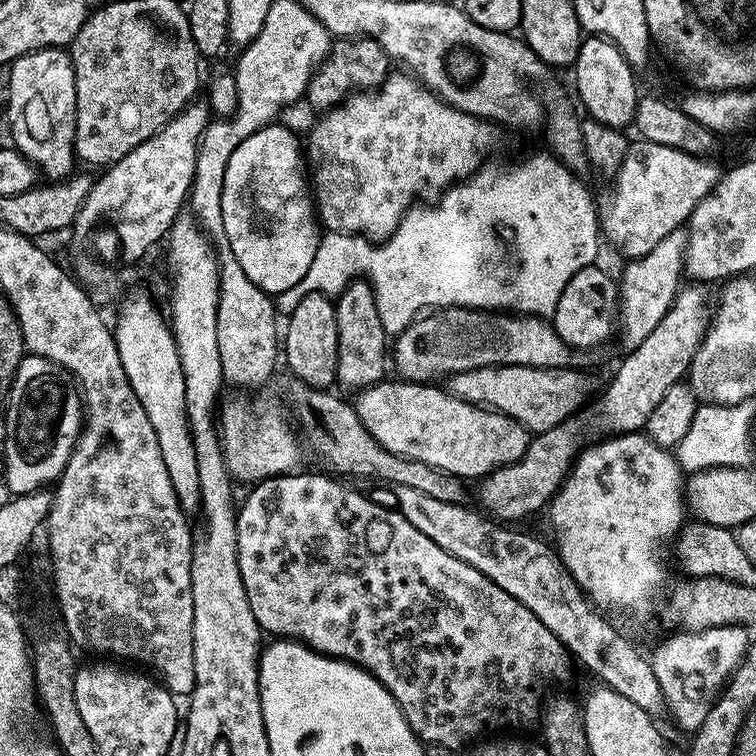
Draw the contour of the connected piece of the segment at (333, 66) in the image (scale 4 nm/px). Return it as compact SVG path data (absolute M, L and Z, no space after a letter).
M344 38L333 43L324 63L312 73L308 84L306 101L316 114L331 112L333 108L345 103L350 94L357 90L375 90L390 75L390 58L376 40L367 38Z

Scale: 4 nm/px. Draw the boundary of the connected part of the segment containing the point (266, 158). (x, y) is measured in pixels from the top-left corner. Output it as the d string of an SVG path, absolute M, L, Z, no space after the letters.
M273 122L241 142L238 150L230 154L230 162L226 166L222 218L230 250L234 250L234 258L238 258L238 266L246 270L246 278L250 278L250 282L266 293L279 294L298 286L298 282L306 278L306 270L310 270L310 262L314 262L322 232L318 227L318 213L306 175L306 156L302 151L301 137L299 140L280 122Z

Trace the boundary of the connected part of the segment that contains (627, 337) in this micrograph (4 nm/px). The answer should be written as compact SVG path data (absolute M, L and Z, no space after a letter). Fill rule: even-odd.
M683 227L675 228L650 254L629 259L624 273L618 276L620 311L618 313L619 336L625 349L637 348L652 333L654 326L666 318L666 310L676 300L676 293L682 287L680 276L685 275L684 248L688 245L688 233ZM624 331L624 333L622 333Z

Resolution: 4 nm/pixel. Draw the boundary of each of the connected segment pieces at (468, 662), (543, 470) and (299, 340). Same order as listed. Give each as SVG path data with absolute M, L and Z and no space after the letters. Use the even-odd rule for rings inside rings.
M299 472L259 481L249 491L253 492L245 498L244 505L239 505L236 513L238 570L242 574L242 586L250 602L250 610L254 610L254 618L261 630L267 635L269 632L269 637L299 640L307 648L313 648L323 656L333 656L335 660L346 660L365 668L392 695L394 702L398 702L406 722L412 727L412 733L425 745L437 744L459 750L463 744L471 745L489 734L503 733L500 732L503 728L516 728L519 724L530 723L532 719L535 721L538 704L536 706L532 700L520 700L520 692L534 687L539 680L564 680L571 674L574 660L564 643L553 632L546 630L546 626L542 626L542 622L538 622L538 618L530 614L530 610L526 610L522 602L506 594L502 586L490 582L486 574L454 558L454 554L446 554L446 550L442 550L438 542L430 542L430 538L426 538L422 530L414 530L414 526L406 522L399 510L375 504L370 497L331 480L336 479L331 475L315 476L312 472Z
M565 422L545 432L535 433L529 439L526 454L522 454L518 462L510 462L479 481L481 504L479 507L491 519L497 522L524 520L527 516L534 515L539 508L541 511L555 496L573 464L576 463L576 457L582 451L580 428L572 423Z
M320 292L306 294L287 317L288 328L282 332L282 356L288 368L309 388L331 389L338 370L338 318L335 303Z

